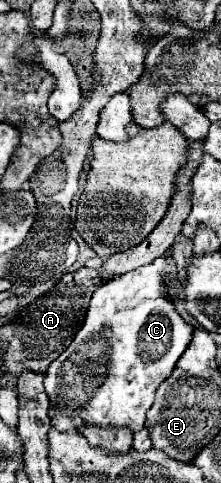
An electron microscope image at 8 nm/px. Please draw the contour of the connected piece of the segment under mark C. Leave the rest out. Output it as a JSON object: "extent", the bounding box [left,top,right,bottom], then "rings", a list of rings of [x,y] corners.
{"extent":[44,255,194,431],"rings":[[[162,255],[150,265],[128,271],[96,289],[82,329],[70,347],[54,359],[52,367],[46,371],[44,385],[54,407],[54,427],[60,427],[60,431],[66,431],[68,427],[76,427],[80,431],[80,427],[88,423],[96,423],[100,427],[130,427],[132,431],[140,431],[140,427],[144,427],[146,413],[154,403],[158,385],[172,375],[194,333],[194,327],[178,315],[174,303],[162,293],[162,283],[168,277],[168,271],[170,261]]]}

